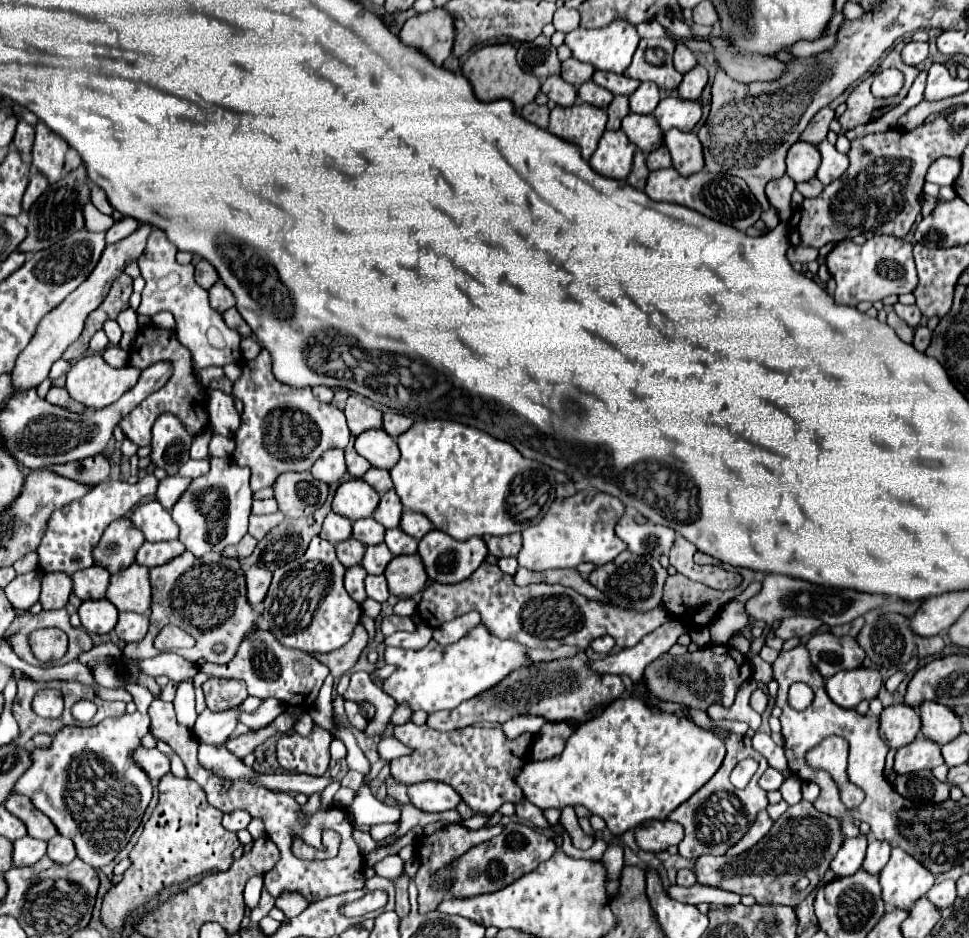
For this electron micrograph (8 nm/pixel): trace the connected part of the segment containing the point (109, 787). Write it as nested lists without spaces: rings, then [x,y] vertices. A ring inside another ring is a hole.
[[[139,711],[123,715],[119,719],[103,719],[101,723],[91,727],[67,725],[59,729],[59,733],[55,733],[51,747],[35,747],[31,751],[31,769],[27,769],[13,787],[15,793],[31,797],[33,805],[53,821],[57,831],[75,843],[77,857],[81,861],[87,861],[95,869],[109,865],[115,855],[125,849],[151,801],[153,785],[147,773],[133,759],[133,753],[137,747],[141,747],[141,737],[147,731],[149,715],[143,715]]]

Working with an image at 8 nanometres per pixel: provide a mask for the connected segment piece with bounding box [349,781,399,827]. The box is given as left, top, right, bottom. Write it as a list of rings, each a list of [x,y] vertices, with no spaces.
[[[363,781],[359,791],[357,791],[357,797],[349,809],[349,817],[351,817],[351,823],[355,827],[373,825],[373,823],[397,823],[399,821],[399,809],[387,807],[381,801],[377,801]]]

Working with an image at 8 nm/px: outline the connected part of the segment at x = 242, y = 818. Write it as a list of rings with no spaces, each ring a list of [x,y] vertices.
[[[231,811],[223,817],[223,827],[227,831],[235,833],[239,829],[245,829],[249,825],[249,821],[251,821],[251,815],[247,811]]]

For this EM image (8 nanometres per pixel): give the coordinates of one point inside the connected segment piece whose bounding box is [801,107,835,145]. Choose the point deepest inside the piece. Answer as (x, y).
(816, 131)

